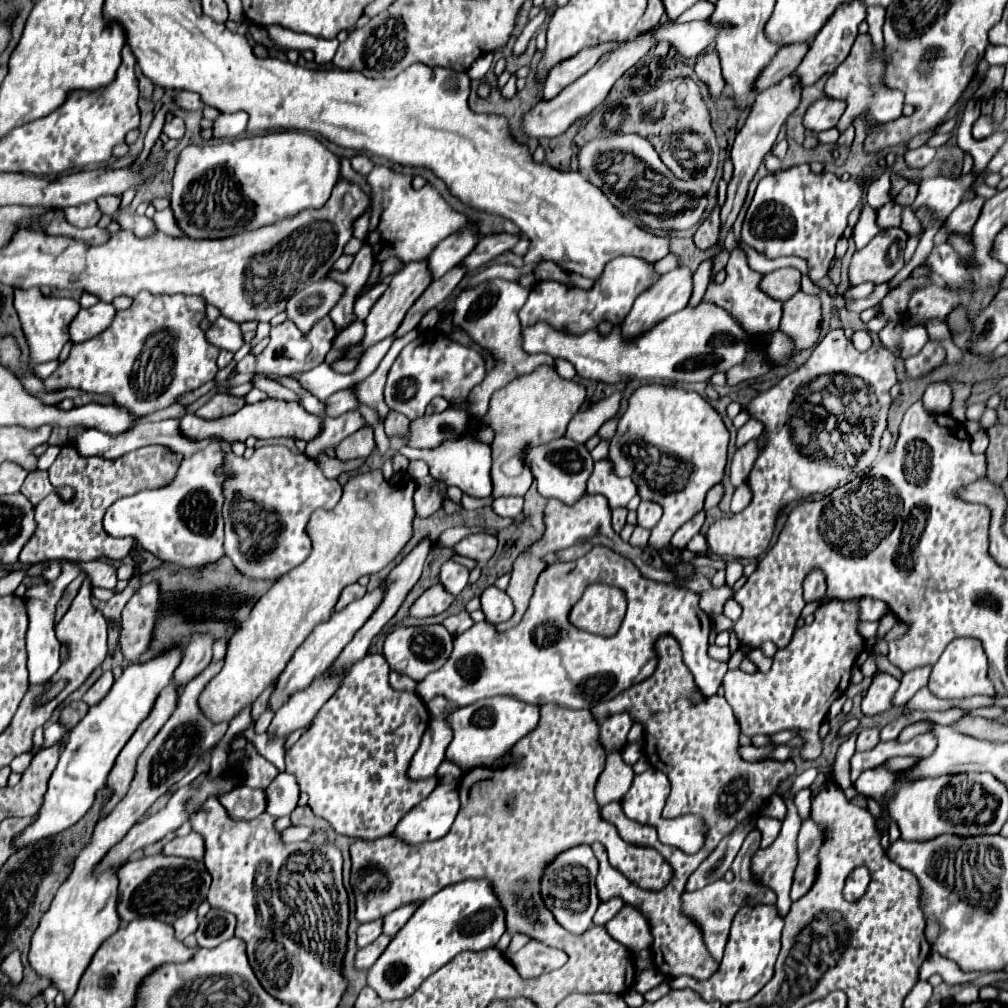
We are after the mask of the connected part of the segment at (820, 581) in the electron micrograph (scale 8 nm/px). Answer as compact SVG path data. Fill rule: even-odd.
M814 569L804 579L804 601L810 603L810 601L816 601L816 599L820 599L824 595L826 595L824 573L822 573L822 569Z

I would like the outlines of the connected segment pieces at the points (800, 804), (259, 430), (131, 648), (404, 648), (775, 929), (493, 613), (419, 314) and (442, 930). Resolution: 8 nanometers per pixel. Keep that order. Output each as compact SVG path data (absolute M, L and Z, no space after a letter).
M802 789L802 791L798 791L798 793L796 793L794 803L796 803L798 813L800 813L800 817L802 817L802 819L804 819L806 815L810 815L810 799L812 799L810 789Z
M260 401L254 405L244 405L238 413L222 419L200 419L196 415L184 415L180 419L180 431L186 435L186 439L222 439L226 443L234 441L246 441L248 437L254 439L274 439L274 437L290 437L290 439L302 439L302 441L312 441L322 433L322 417L310 415L300 407L298 403L284 403L284 401Z
M148 583L146 587L140 587L140 591L134 593L128 605L124 607L120 649L126 659L134 661L148 649L152 627L158 617L158 607L160 607L158 583Z
M426 625L426 627L400 627L394 629L384 641L384 657L392 671L408 675L414 681L422 681L428 673L438 671L450 657L454 647L454 637L444 625Z
M756 905L756 907L742 907L730 927L730 939L726 943L724 959L718 967L718 971L706 979L697 981L685 976L668 977L668 983L672 989L684 989L690 987L696 993L702 995L706 1001L720 1001L724 1005L734 1001L748 1001L752 999L774 975L774 963L780 951L780 933L782 933L784 921L778 917L778 911L774 905Z
M488 587L482 593L482 611L488 623L498 625L498 623L508 621L514 615L514 605L512 605L512 599L504 591L496 587Z
M462 265L450 269L446 275L442 275L440 279L434 279L428 289L418 297L418 301L410 307L410 311L406 313L400 329L396 331L396 337L402 337L406 335L410 329L414 329L420 319L432 309L432 307L438 307L442 301L446 301L452 291L456 289L456 285L462 281L462 277L466 275L466 269L462 269Z
M488 879L454 883L426 899L410 921L396 933L380 959L368 969L368 985L384 1001L410 997L416 987L434 971L444 967L462 951L494 947L506 931L506 913Z

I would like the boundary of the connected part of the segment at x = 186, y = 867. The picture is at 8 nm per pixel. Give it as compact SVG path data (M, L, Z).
M166 855L128 861L120 867L118 879L118 913L124 923L134 919L160 919L164 923L174 923L174 919L198 909L210 887L210 873L202 861Z

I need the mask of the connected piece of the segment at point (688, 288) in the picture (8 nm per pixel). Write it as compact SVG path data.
M676 267L672 271L668 271L666 275L662 275L654 285L650 285L642 295L638 295L638 299L634 301L632 311L628 313L628 317L622 323L622 331L628 339L640 335L642 331L648 331L650 327L654 327L658 321L666 319L672 313L682 311L692 295L692 271L688 267Z

